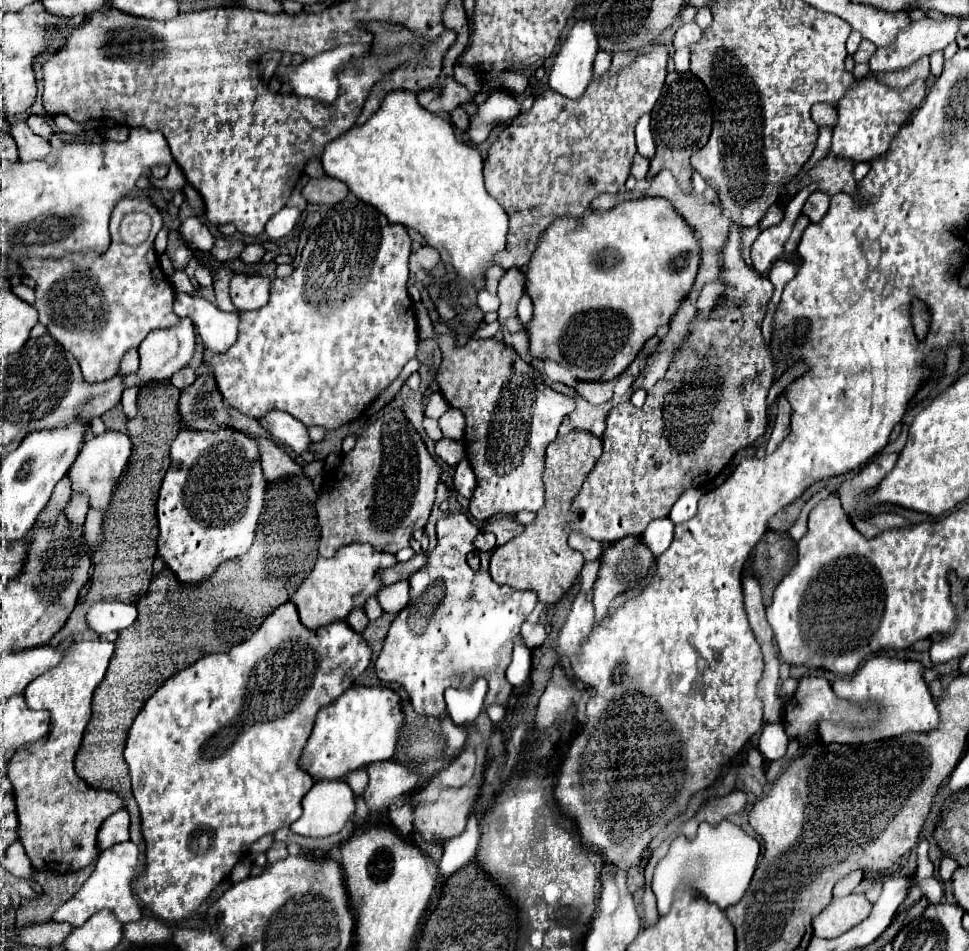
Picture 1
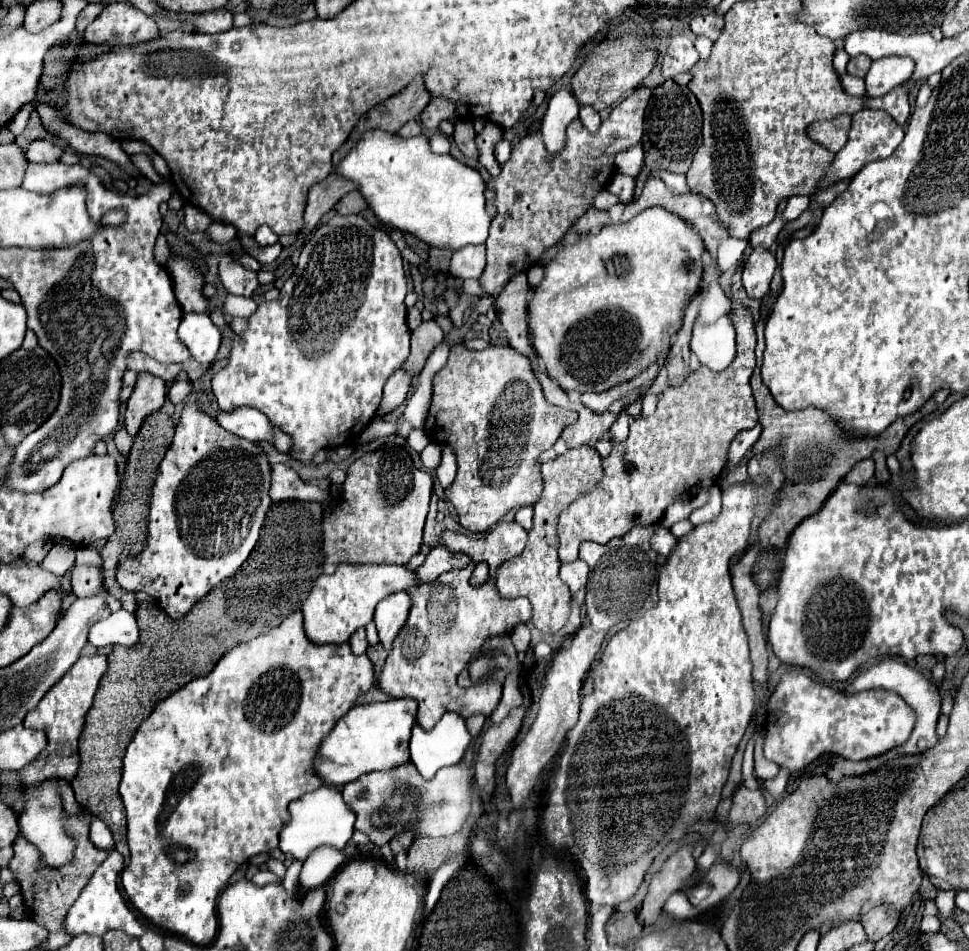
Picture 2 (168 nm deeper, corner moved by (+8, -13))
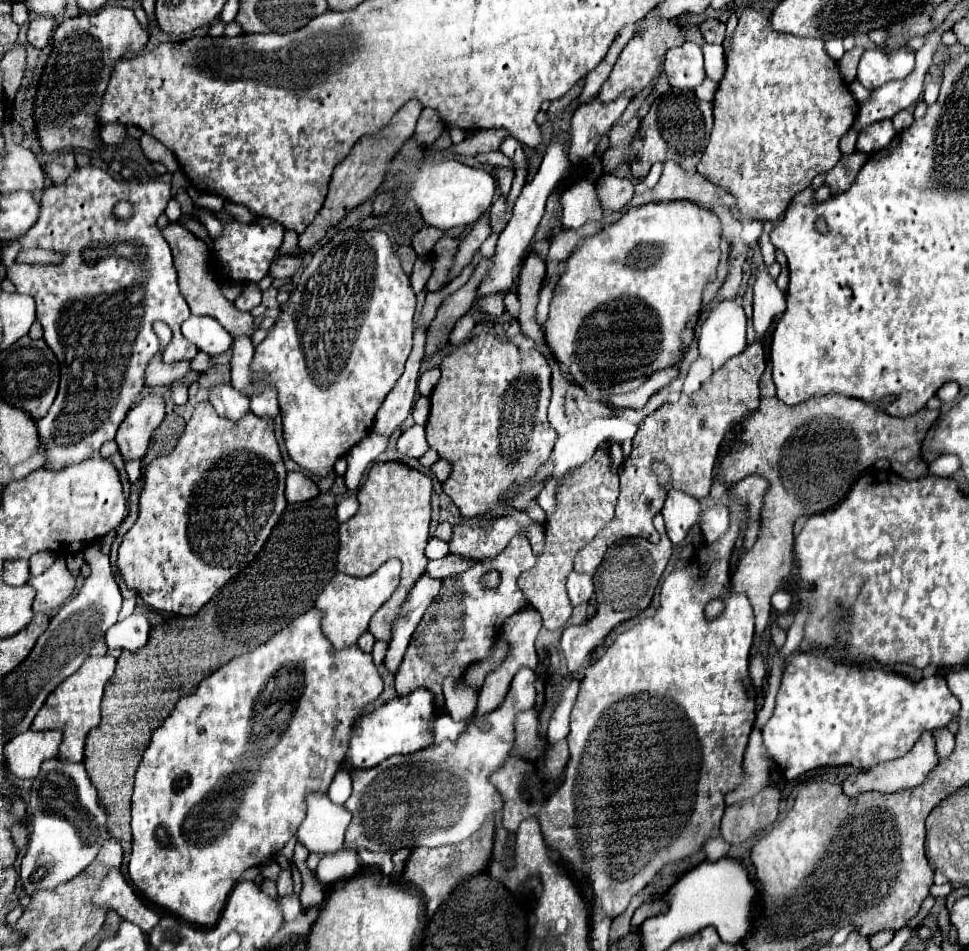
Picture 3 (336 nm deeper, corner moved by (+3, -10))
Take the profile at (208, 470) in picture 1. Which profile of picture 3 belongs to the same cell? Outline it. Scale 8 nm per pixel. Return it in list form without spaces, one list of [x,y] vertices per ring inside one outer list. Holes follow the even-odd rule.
[[[208,400],[198,402],[194,406],[192,418],[186,422],[186,430],[184,430],[182,438],[178,440],[176,448],[168,456],[160,456],[144,468],[144,486],[140,492],[140,514],[138,514],[136,524],[124,536],[120,550],[118,550],[118,562],[116,562],[118,574],[124,580],[126,588],[136,590],[140,594],[140,598],[156,610],[164,610],[164,612],[172,612],[172,614],[180,614],[180,616],[194,616],[214,596],[214,592],[220,586],[224,586],[232,576],[236,576],[244,566],[248,566],[254,560],[254,556],[260,552],[260,548],[268,540],[274,524],[278,522],[280,514],[286,508],[284,480],[286,480],[286,468],[284,468],[282,454],[280,454],[276,438],[274,438],[274,422],[272,420],[248,414],[246,418],[242,418],[242,422],[234,424],[234,422],[226,422],[226,418],[220,418]]]

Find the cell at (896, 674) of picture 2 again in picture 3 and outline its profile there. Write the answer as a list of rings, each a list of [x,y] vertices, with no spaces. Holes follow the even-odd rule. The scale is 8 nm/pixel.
[[[924,732],[920,736],[920,740],[914,744],[914,748],[908,754],[904,754],[902,758],[884,762],[884,764],[876,764],[876,766],[872,766],[866,772],[858,772],[858,774],[848,776],[842,782],[842,788],[844,788],[844,794],[850,796],[850,798],[852,796],[858,796],[860,792],[866,792],[866,790],[878,790],[878,792],[890,794],[890,792],[898,792],[898,790],[904,790],[904,788],[914,788],[914,786],[918,786],[918,784],[922,784],[926,780],[928,772],[936,764],[938,764],[938,754],[936,754],[934,736],[932,736],[932,732]]]

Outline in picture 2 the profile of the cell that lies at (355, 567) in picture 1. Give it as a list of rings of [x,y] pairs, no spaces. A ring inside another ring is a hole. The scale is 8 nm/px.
[[[341,565],[333,575],[321,575],[303,603],[305,633],[313,643],[347,643],[349,637],[373,621],[375,605],[391,593],[419,585],[415,571],[401,565]]]

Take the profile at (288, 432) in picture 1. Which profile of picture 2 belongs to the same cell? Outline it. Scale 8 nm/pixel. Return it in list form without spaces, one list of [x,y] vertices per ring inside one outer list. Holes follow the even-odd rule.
[[[237,407],[233,411],[217,411],[217,423],[247,441],[273,441],[271,437],[271,421],[265,413],[253,407]]]

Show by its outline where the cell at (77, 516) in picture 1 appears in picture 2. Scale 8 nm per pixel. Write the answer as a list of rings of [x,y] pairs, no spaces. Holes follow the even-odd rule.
[[[67,541],[55,543],[49,551],[49,555],[45,557],[45,561],[41,563],[41,567],[45,567],[47,571],[51,571],[57,577],[63,577],[75,565],[75,551],[77,551],[77,547],[73,547]]]

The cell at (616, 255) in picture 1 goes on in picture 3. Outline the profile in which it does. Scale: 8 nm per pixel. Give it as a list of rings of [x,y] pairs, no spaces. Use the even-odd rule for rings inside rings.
[[[686,200],[632,208],[618,222],[604,226],[598,234],[586,238],[566,260],[566,268],[556,282],[550,314],[544,324],[546,344],[556,362],[566,366],[572,380],[586,392],[610,388],[674,366],[682,356],[680,334],[686,328],[688,318],[698,314],[704,286],[716,280],[718,262],[720,222],[710,210]]]

